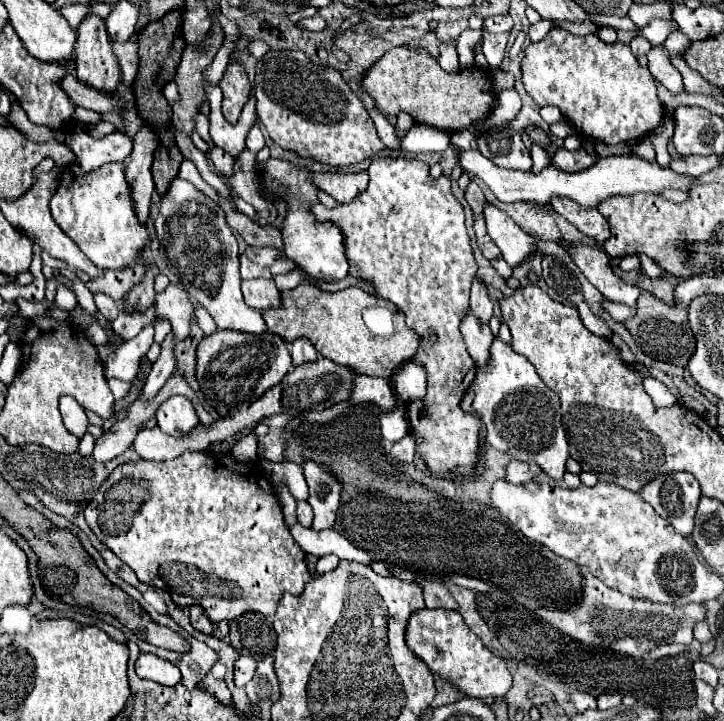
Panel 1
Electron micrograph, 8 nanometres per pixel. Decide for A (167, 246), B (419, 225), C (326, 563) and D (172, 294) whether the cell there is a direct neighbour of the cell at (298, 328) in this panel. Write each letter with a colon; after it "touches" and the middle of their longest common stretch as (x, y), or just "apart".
A: touches (264, 320)
B: touches (384, 298)
C: apart
D: apart

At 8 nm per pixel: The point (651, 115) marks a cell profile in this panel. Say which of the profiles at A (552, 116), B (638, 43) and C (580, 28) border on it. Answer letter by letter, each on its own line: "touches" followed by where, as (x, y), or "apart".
A: touches (554, 106)
B: touches (631, 51)
C: touches (572, 32)

